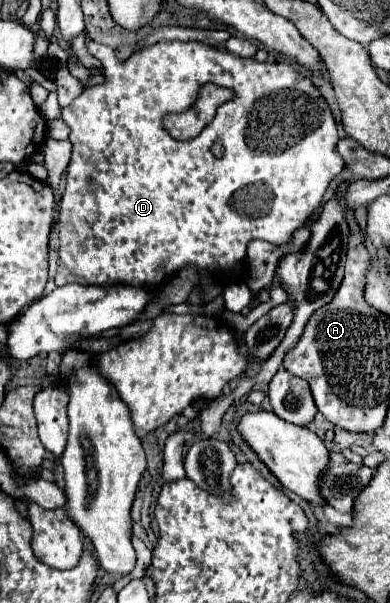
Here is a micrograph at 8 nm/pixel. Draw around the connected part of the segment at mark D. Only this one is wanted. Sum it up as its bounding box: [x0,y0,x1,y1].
[54,42,344,290]

